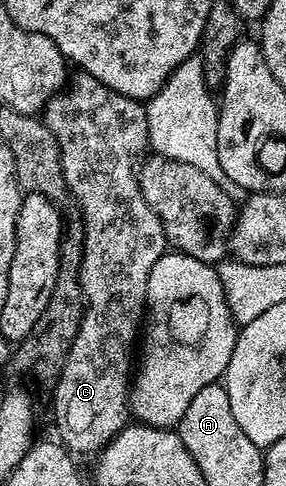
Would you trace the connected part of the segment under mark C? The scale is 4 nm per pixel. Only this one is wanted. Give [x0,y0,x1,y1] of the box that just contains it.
[44,70,168,454]

